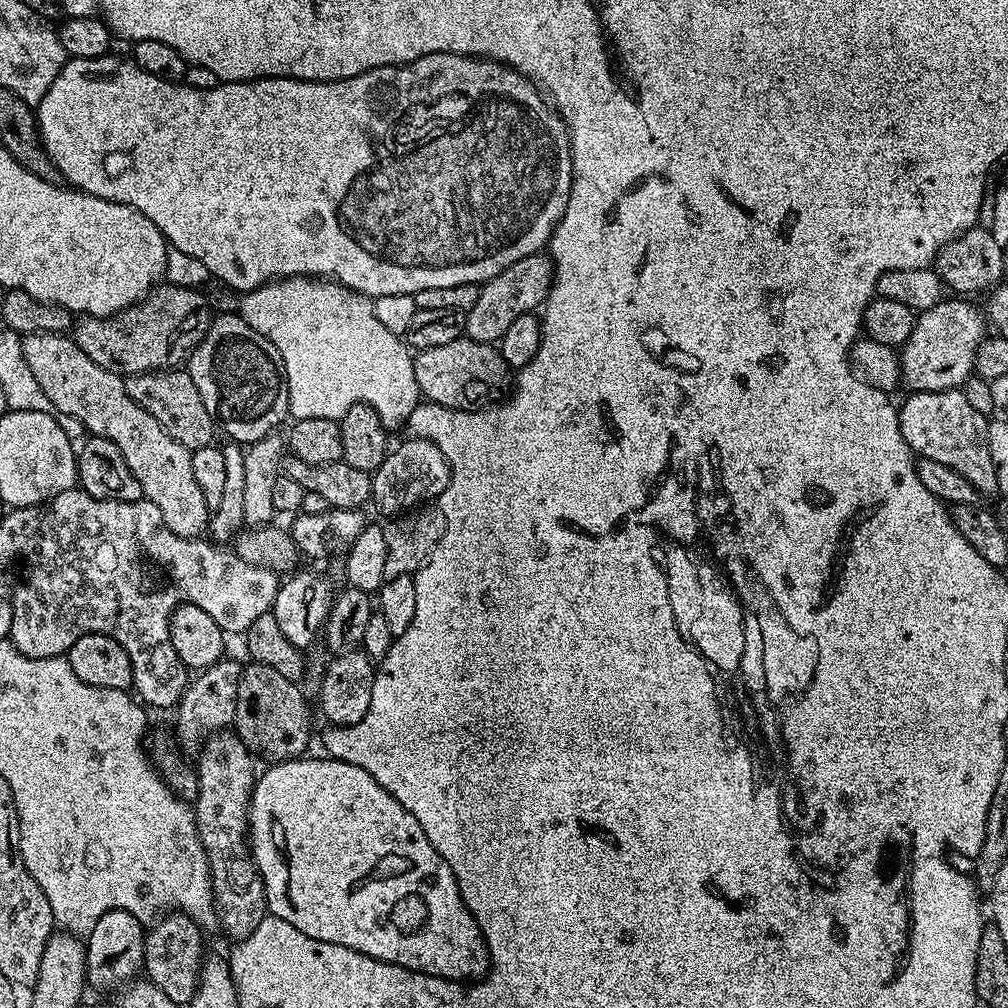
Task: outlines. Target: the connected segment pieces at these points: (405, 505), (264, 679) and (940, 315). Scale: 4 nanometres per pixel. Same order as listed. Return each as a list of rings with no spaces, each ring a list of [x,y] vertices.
[[[408,438],[405,444],[394,448],[385,455],[383,462],[376,467],[376,471],[371,473],[370,504],[371,507],[376,507],[384,518],[405,513],[416,505],[427,505],[429,502],[439,501],[446,490],[450,475],[446,458],[436,444],[432,444],[429,440]]]
[[[249,663],[241,671],[238,682],[238,698],[232,709],[232,724],[236,737],[248,747],[249,752],[257,761],[267,762],[269,765],[281,764],[287,760],[299,760],[308,748],[308,735],[312,728],[308,725],[308,704],[300,693],[301,685],[290,678],[282,678],[278,670],[270,670],[270,666]]]
[[[943,298],[936,305],[921,311],[916,317],[916,324],[910,330],[910,338],[899,349],[900,378],[903,387],[913,392],[951,392],[959,389],[973,375],[976,366],[976,351],[986,335],[986,317],[979,307],[967,304],[967,299]]]

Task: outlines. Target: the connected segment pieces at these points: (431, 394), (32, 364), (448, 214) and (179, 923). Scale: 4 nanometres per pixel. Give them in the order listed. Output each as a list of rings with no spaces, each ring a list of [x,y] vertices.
[[[461,338],[446,342],[446,346],[419,349],[412,365],[421,397],[427,403],[443,404],[445,408],[479,410],[499,401],[510,388],[510,369],[500,357],[499,347],[477,340]]]
[[[30,332],[21,339],[21,350],[24,355],[24,361],[29,366],[30,373],[34,374],[34,379],[50,402],[56,407],[56,412],[61,416],[70,415],[76,418],[84,427],[85,433],[101,436],[110,442],[114,442],[114,446],[118,446],[118,450],[122,450],[122,458],[126,458],[126,466],[130,466],[130,470],[134,470],[134,478],[138,478],[138,482],[142,482],[142,490],[144,491],[144,499],[154,502],[154,506],[158,506],[158,510],[162,510],[162,518],[166,522],[166,526],[170,530],[174,530],[174,534],[184,536],[188,540],[194,540],[203,537],[208,530],[208,517],[210,509],[206,506],[206,498],[202,498],[202,490],[198,490],[198,482],[194,482],[194,466],[192,465],[192,452],[186,446],[182,446],[178,442],[174,442],[174,438],[170,438],[170,434],[166,434],[166,430],[160,425],[150,413],[142,410],[142,406],[138,402],[134,402],[134,398],[130,398],[130,394],[126,394],[126,386],[124,380],[119,375],[110,370],[102,370],[102,366],[98,366],[98,362],[90,362],[90,358],[86,358],[86,354],[82,354],[82,350],[78,350],[75,340],[67,335],[58,332]]]
[[[435,52],[426,54],[409,64],[391,64],[374,70],[366,70],[349,80],[295,80],[292,76],[261,76],[258,80],[242,80],[239,82],[220,82],[210,90],[198,90],[191,88],[189,84],[174,80],[159,80],[154,74],[146,74],[142,66],[138,66],[135,60],[109,54],[107,56],[95,56],[94,58],[78,58],[73,56],[65,59],[58,78],[50,86],[46,98],[35,109],[36,122],[40,126],[40,141],[44,144],[48,156],[54,162],[54,166],[60,171],[61,177],[73,189],[89,192],[91,196],[97,196],[110,202],[125,204],[136,208],[168,241],[169,245],[182,254],[190,254],[190,258],[198,258],[202,266],[206,266],[209,277],[221,280],[232,288],[237,288],[237,293],[252,292],[261,288],[270,280],[278,280],[289,276],[310,276],[313,278],[327,278],[351,292],[359,292],[360,295],[369,298],[385,296],[386,294],[414,294],[418,290],[430,290],[442,286],[458,286],[459,284],[479,284],[495,278],[506,266],[518,262],[527,256],[537,255],[552,238],[552,231],[556,229],[556,223],[560,221],[566,210],[566,202],[570,198],[570,186],[572,185],[572,147],[568,144],[568,130],[563,120],[556,112],[555,107],[542,95],[541,89],[526,79],[521,72],[509,68],[506,64],[499,64],[497,60],[477,58],[474,56],[460,56],[457,52]]]
[[[181,914],[165,915],[163,918],[157,919],[152,927],[147,929],[144,938],[143,971],[146,973],[147,979],[162,990],[163,994],[181,1006],[187,1005],[196,991],[202,963],[202,955],[200,956],[201,929],[187,916]]]

